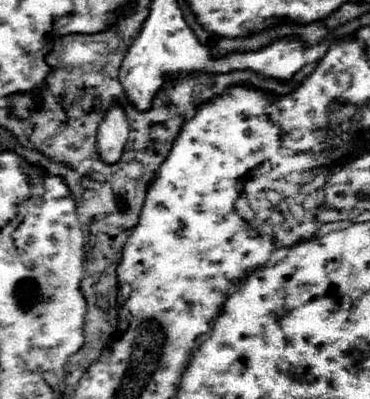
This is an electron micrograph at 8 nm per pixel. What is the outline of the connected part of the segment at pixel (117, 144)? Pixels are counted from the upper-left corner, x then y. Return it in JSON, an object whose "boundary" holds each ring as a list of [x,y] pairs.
{"boundary":[[[119,106],[109,108],[103,124],[97,130],[97,152],[105,164],[119,162],[125,142],[129,136],[129,124],[125,120],[125,112]]]}

